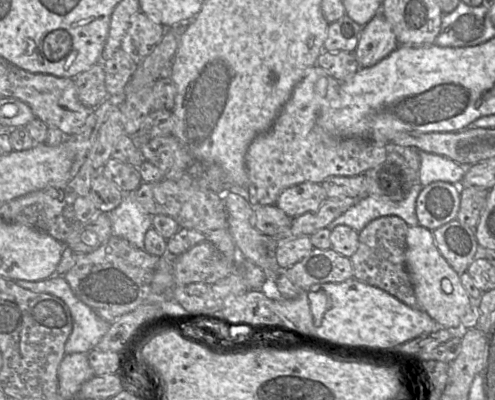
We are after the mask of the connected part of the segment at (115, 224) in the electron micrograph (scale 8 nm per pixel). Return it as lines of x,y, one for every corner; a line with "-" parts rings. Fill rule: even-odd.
135,191
124,193
120,205
106,214
114,236
128,240
140,250
144,249
145,234
152,227
153,216
141,207

